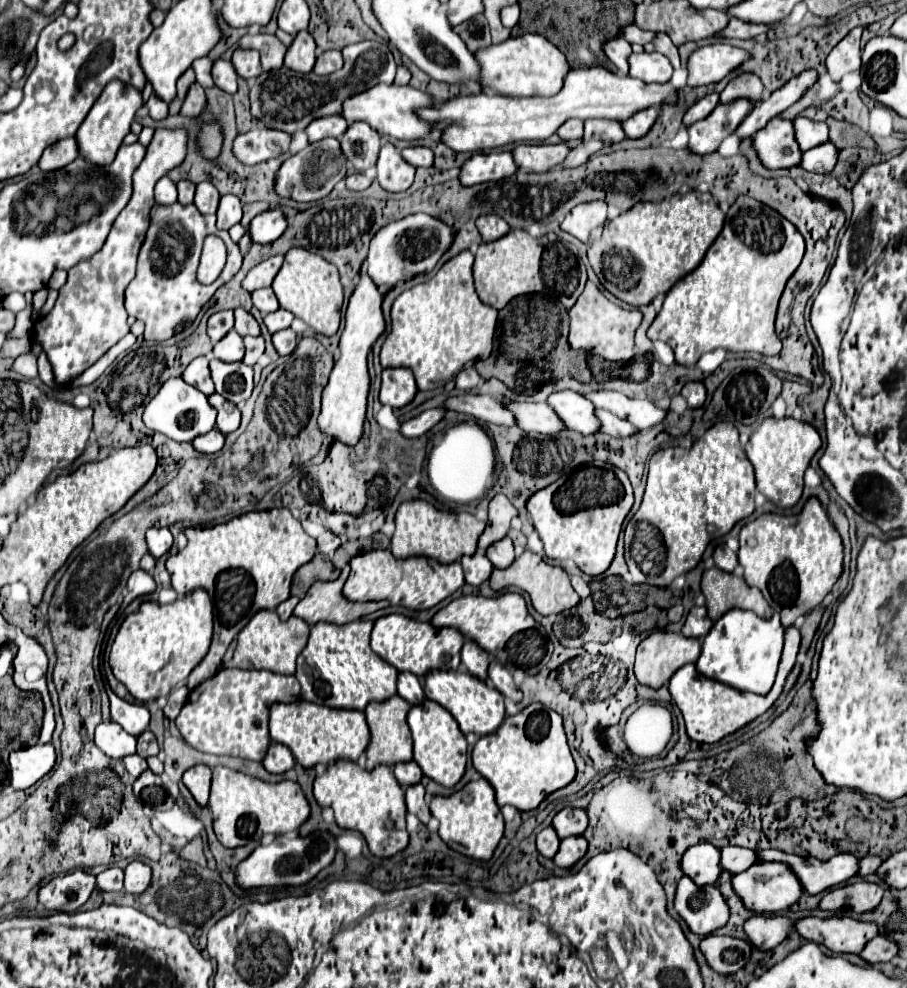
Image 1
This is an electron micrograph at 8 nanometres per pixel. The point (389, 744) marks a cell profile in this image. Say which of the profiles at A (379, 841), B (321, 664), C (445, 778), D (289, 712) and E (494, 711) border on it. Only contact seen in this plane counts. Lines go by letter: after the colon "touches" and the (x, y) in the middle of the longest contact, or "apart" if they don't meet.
A: touches (376, 766)
B: touches (379, 700)
C: touches (410, 732)
D: touches (369, 732)
E: apart

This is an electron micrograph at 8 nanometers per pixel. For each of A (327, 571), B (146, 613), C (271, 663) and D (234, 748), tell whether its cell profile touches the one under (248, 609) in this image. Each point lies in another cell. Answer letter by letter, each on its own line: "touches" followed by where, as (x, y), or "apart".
A: touches (295, 572)
B: touches (212, 626)
C: touches (251, 618)
D: touches (205, 679)

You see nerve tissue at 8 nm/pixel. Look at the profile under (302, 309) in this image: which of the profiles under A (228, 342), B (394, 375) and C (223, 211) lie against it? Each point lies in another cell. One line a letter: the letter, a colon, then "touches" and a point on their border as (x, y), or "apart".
A: apart
B: apart
C: apart

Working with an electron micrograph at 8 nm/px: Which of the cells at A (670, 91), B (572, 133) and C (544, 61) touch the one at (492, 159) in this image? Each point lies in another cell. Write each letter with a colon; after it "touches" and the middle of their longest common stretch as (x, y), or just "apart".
A: touches (485, 150)
B: apart
C: apart

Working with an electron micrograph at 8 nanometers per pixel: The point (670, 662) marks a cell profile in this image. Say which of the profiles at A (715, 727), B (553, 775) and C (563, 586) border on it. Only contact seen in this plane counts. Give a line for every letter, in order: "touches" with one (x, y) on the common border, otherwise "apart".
A: touches (679, 668)
B: apart
C: apart

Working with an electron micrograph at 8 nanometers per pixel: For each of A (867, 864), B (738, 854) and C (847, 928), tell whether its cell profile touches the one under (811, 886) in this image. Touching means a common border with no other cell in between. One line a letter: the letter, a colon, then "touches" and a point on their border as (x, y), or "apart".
A: touches (857, 865)
B: touches (754, 857)
C: apart

